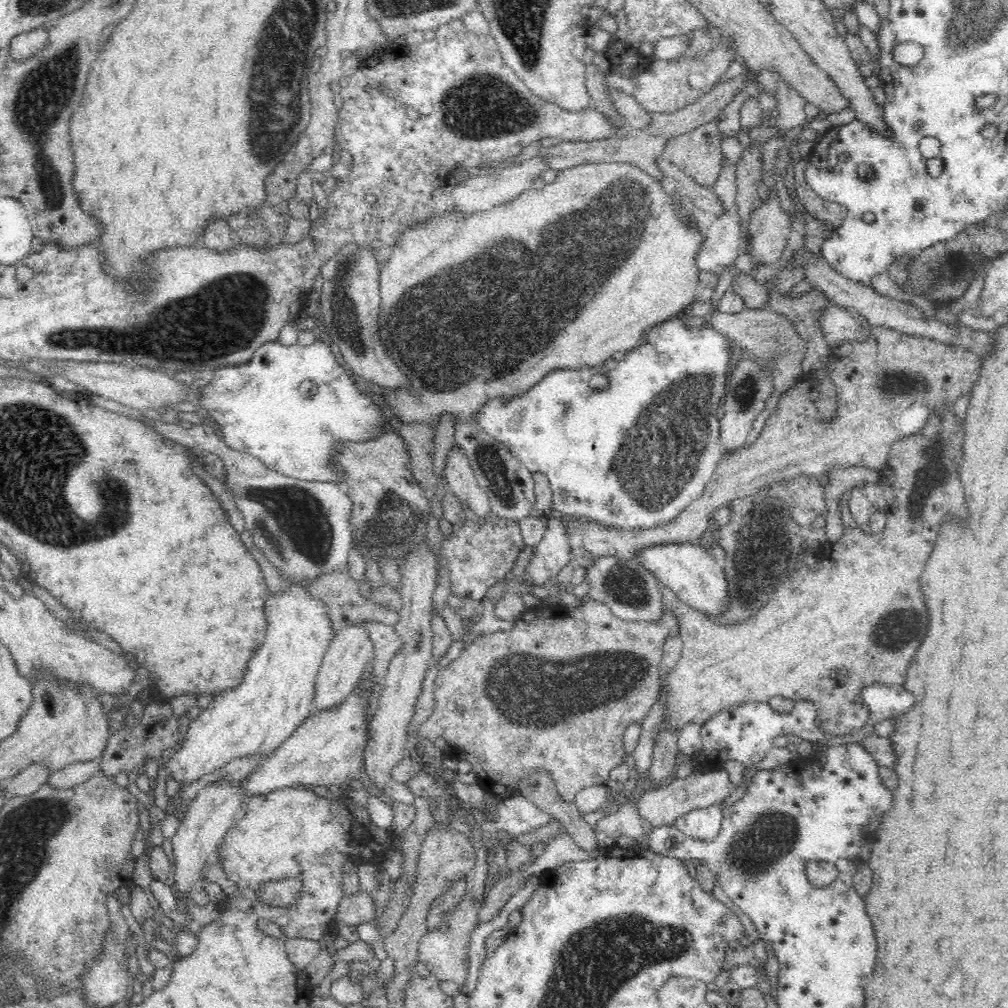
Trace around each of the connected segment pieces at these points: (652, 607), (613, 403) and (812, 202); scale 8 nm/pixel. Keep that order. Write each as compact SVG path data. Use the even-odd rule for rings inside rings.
M634 556L631 559L599 557L598 560L594 560L584 579L589 581L588 598L606 603L616 617L645 623L662 620L665 608L662 593L658 588L658 578L642 565L640 557Z
M674 316L650 329L642 343L627 351L623 359L614 360L610 357L595 367L553 370L519 397L511 399L498 397L489 400L475 416L475 423L492 438L507 446L530 472L542 473L549 479L550 489L553 492L552 512L569 518L593 519L604 526L612 526L616 529L654 528L674 520L683 508L700 496L706 484L714 476L716 467L725 453L720 440L720 419L716 416L716 410L722 406L727 391L726 372L730 362L728 344L728 336L714 330L710 324L702 328L688 328L682 323L682 316ZM594 374L604 374L608 379L607 387L597 391L591 388L588 382Z
M798 157L794 163L794 186L798 202L804 206L804 209L813 218L838 228L847 218L847 210L836 202L824 201L811 190L805 179L805 170L808 162L809 160L806 157Z

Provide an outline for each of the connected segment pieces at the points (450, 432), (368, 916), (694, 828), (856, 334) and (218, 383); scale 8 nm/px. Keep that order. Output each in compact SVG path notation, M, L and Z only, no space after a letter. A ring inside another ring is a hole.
M443 414L436 424L437 435L435 436L433 470L436 478L444 478L443 471L449 452L456 447L455 426L457 420L454 415Z
M364 890L350 896L343 892L343 899L336 910L336 924L358 925L362 923L372 923L376 918L376 905L370 898L370 894Z
M718 802L709 808L688 812L680 816L674 826L696 840L712 842L720 832L725 808L723 802Z
M828 304L822 312L821 328L830 348L844 342L866 342L870 338L870 326L851 309Z
M279 340L270 341L263 344L254 351L252 358L248 361L245 360L241 364L228 365L220 367L214 370L214 374L208 385L202 388L202 397L198 402L203 409L204 414L209 414L212 420L216 422L224 435L223 439L225 443L240 452L246 452L250 456L254 456L261 460L265 467L272 471L279 472L280 474L290 476L298 480L318 481L318 482L331 482L341 484L344 487L344 481L342 481L342 471L337 470L335 466L329 466L328 458L332 456L332 452L336 450L336 446L342 446L344 442L364 442L364 440L370 440L374 436L380 434L380 430L384 428L384 419L382 419L382 413L378 411L378 407L374 403L374 400L370 399L370 384L364 381L356 379L347 369L347 367L340 361L337 351L333 345L328 345L323 341L316 340L314 343L308 346L296 345L284 345ZM304 380L312 380L317 386L317 393L311 397L304 397L300 393L300 382Z

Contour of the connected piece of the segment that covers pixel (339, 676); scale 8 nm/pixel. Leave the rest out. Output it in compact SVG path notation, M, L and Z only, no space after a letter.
M363 622L341 628L331 640L321 662L311 715L314 716L324 710L332 710L332 708L344 703L344 700L348 700L350 693L354 692L359 685L366 664L373 660L374 655L373 642L368 637L368 631L366 631Z

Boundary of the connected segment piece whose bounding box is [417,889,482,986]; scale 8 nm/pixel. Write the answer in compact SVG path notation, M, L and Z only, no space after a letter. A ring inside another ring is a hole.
M466 889L459 904L444 915L442 928L437 931L428 931L422 936L418 946L417 961L426 963L430 974L439 981L456 982L460 986L466 982L469 973L469 942L472 930L480 923L477 917L480 904L482 902L472 899Z

